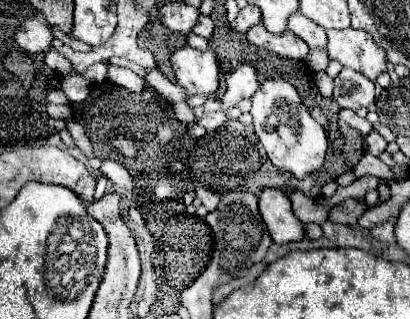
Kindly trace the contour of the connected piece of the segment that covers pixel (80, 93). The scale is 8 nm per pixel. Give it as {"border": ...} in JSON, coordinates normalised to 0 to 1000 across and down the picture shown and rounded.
{"border":[[[178,229],[178,235],[163,235],[149,248],[149,285],[163,298],[168,323],[198,323],[212,310],[217,285],[222,285],[222,260],[193,235],[193,229]]]}

